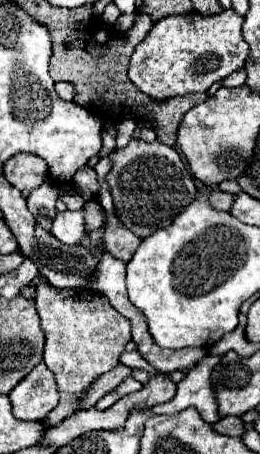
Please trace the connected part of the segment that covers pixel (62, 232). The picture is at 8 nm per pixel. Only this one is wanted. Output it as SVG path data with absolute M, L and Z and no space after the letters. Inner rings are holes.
M84 209L78 211L64 211L58 213L52 223L52 235L66 245L80 245L86 237L86 223L84 223Z

